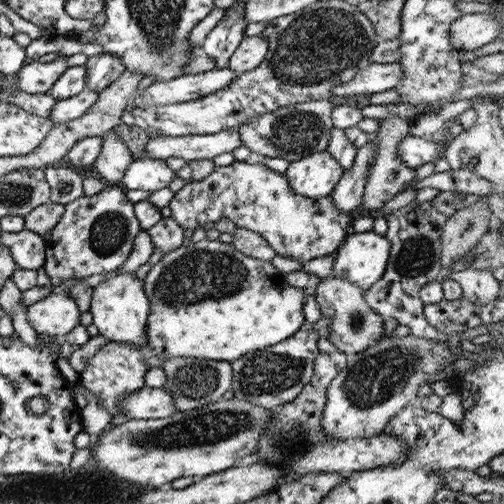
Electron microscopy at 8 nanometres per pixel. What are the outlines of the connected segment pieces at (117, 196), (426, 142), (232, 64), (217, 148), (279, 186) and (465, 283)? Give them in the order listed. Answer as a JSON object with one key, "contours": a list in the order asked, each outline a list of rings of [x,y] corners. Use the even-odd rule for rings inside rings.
{"contours":[[[[120,184],[105,185],[93,196],[81,195],[64,204],[63,214],[49,232],[49,240],[44,241],[45,258],[41,267],[53,286],[53,292],[59,291],[60,284],[68,278],[85,278],[113,273],[125,262],[131,252],[133,239],[141,228],[133,212],[134,204],[125,197],[124,193]]],[[[407,135],[398,142],[397,157],[403,165],[415,170],[425,163],[435,162],[445,156],[445,149],[440,142],[433,142],[428,137]]],[[[259,35],[244,37],[228,60],[227,68],[233,73],[245,73],[259,66],[267,52],[267,41]]],[[[234,127],[209,135],[156,136],[147,140],[145,153],[149,159],[165,161],[167,158],[181,158],[187,162],[232,153],[240,146],[243,144]]],[[[234,161],[229,166],[217,166],[215,170],[209,174],[208,177],[205,177],[200,181],[190,181],[189,184],[185,183],[176,193],[174,193],[173,197],[168,203],[168,207],[170,210],[170,217],[182,228],[190,228],[192,231],[203,226],[205,222],[217,222],[221,219],[227,219],[231,222],[235,223],[236,227],[244,228],[245,230],[250,230],[255,234],[258,234],[266,240],[267,244],[273,249],[273,252],[277,256],[285,256],[285,258],[293,258],[299,263],[307,262],[308,260],[319,258],[323,256],[327,256],[329,254],[333,254],[337,250],[337,247],[344,241],[344,238],[350,231],[350,216],[343,211],[338,211],[338,208],[333,204],[332,196],[329,194],[326,197],[321,198],[321,201],[315,201],[313,199],[308,199],[307,197],[302,197],[300,194],[295,194],[289,188],[287,179],[284,177],[284,173],[279,173],[276,171],[271,171],[265,165],[249,165],[246,162],[237,162]]],[[[466,268],[462,271],[452,272],[449,278],[459,284],[462,296],[469,303],[487,305],[499,298],[500,286],[493,279],[490,270]]]]}

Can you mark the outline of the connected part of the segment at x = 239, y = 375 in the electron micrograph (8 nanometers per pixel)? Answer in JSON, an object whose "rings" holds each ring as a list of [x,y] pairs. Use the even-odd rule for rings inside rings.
{"rings":[[[301,328],[281,342],[266,346],[257,352],[247,352],[239,360],[231,361],[232,396],[266,409],[274,409],[292,401],[299,394],[300,388],[311,378],[313,361],[319,354],[315,345],[317,338],[316,331]]]}

